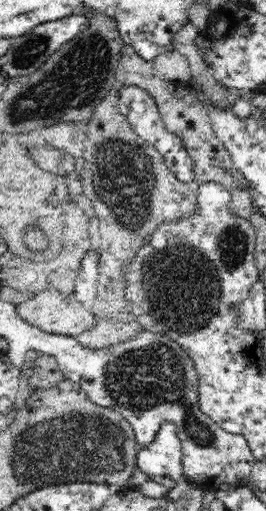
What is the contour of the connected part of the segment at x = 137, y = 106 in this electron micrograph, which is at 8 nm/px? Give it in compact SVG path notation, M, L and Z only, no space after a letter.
M124 86L118 89L117 92L117 110L126 117L126 120L131 124L131 128L142 139L150 142L158 151L166 158L167 165L175 171L175 175L184 182L191 181L195 176L194 169L192 168L192 161L188 153L183 150L180 141L168 132L165 122L162 121L158 112L156 100L148 94L148 90L140 88L140 86Z

